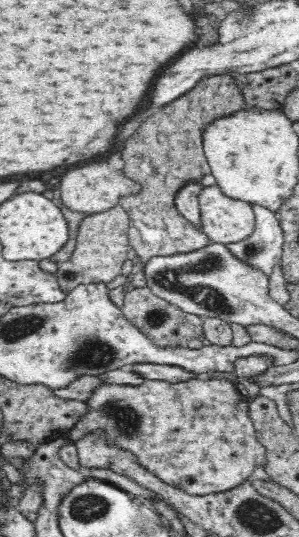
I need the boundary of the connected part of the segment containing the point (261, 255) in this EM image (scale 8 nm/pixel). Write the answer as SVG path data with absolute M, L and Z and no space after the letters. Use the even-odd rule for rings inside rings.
M253 206L255 229L248 240L227 244L229 251L236 257L255 266L270 276L272 268L281 264L283 232L278 215L268 209Z

